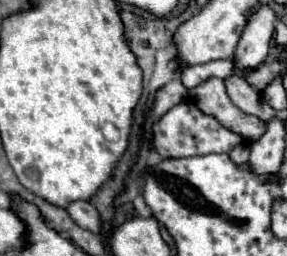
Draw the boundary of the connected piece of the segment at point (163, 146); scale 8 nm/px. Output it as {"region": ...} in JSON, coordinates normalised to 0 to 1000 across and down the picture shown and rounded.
{"region":[[[634,395],[599,418],[544,488],[537,488],[530,574],[564,613],[669,613],[669,605],[725,605],[725,598],[794,598],[808,574],[843,559],[850,543],[829,520],[774,496],[746,457],[711,449],[669,395]]]}

